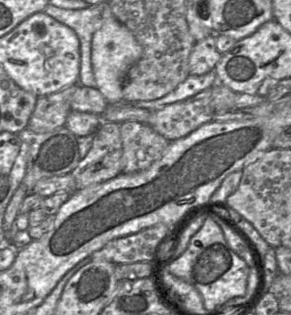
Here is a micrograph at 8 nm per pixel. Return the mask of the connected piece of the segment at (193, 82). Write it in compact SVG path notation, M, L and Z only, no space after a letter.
M214 69L202 75L189 74L187 78L182 83L180 83L173 91L159 99L127 103L134 104L136 107L155 111L165 105L185 100L196 95L202 90L211 87L215 80L216 72Z

